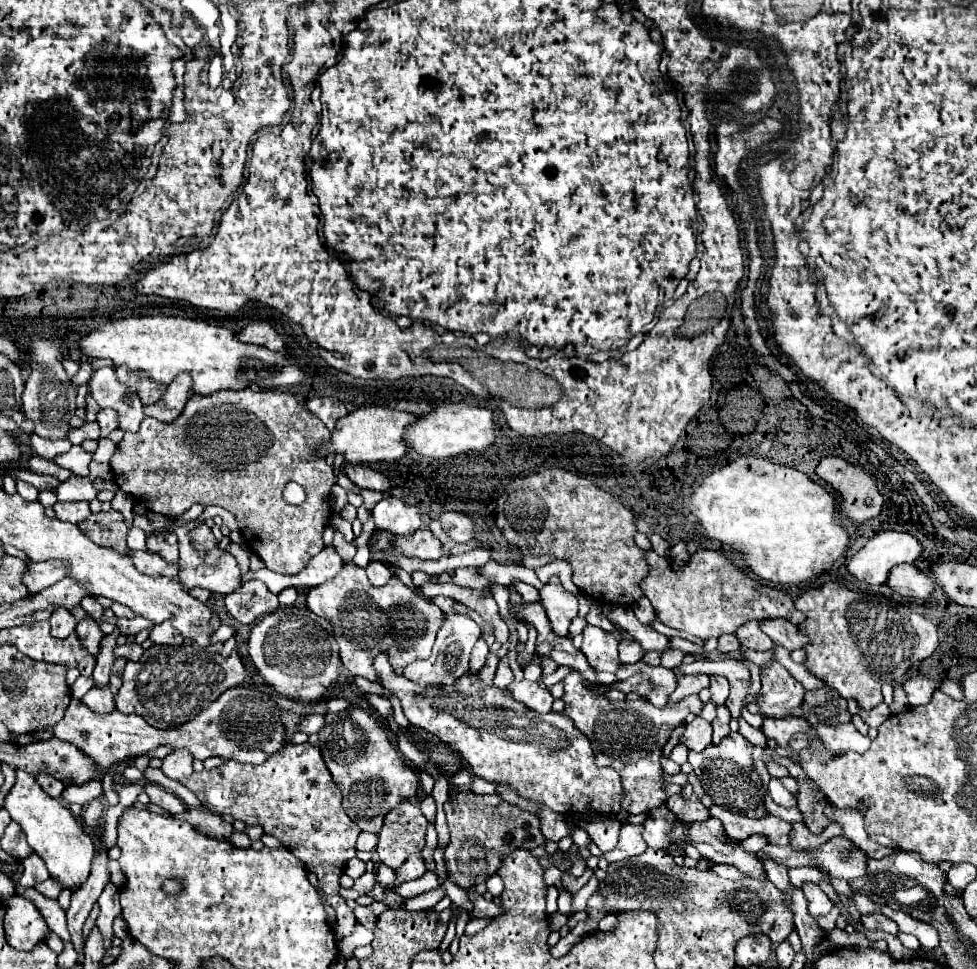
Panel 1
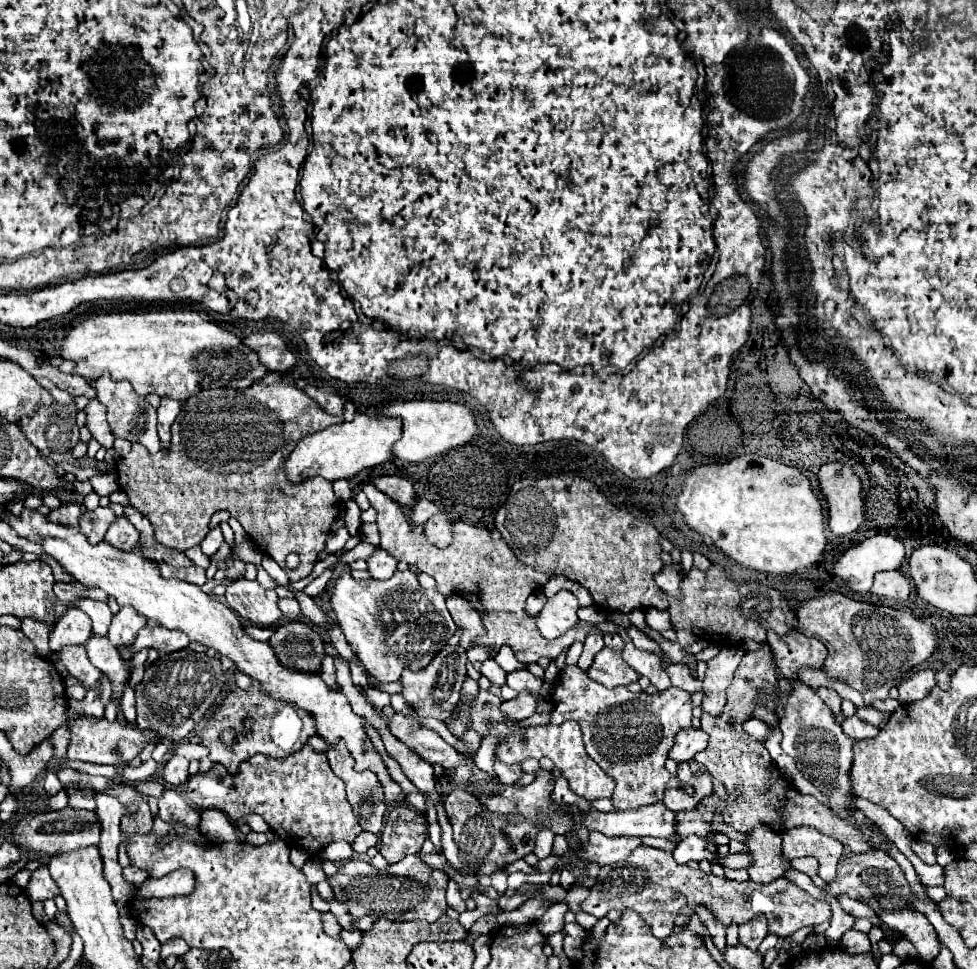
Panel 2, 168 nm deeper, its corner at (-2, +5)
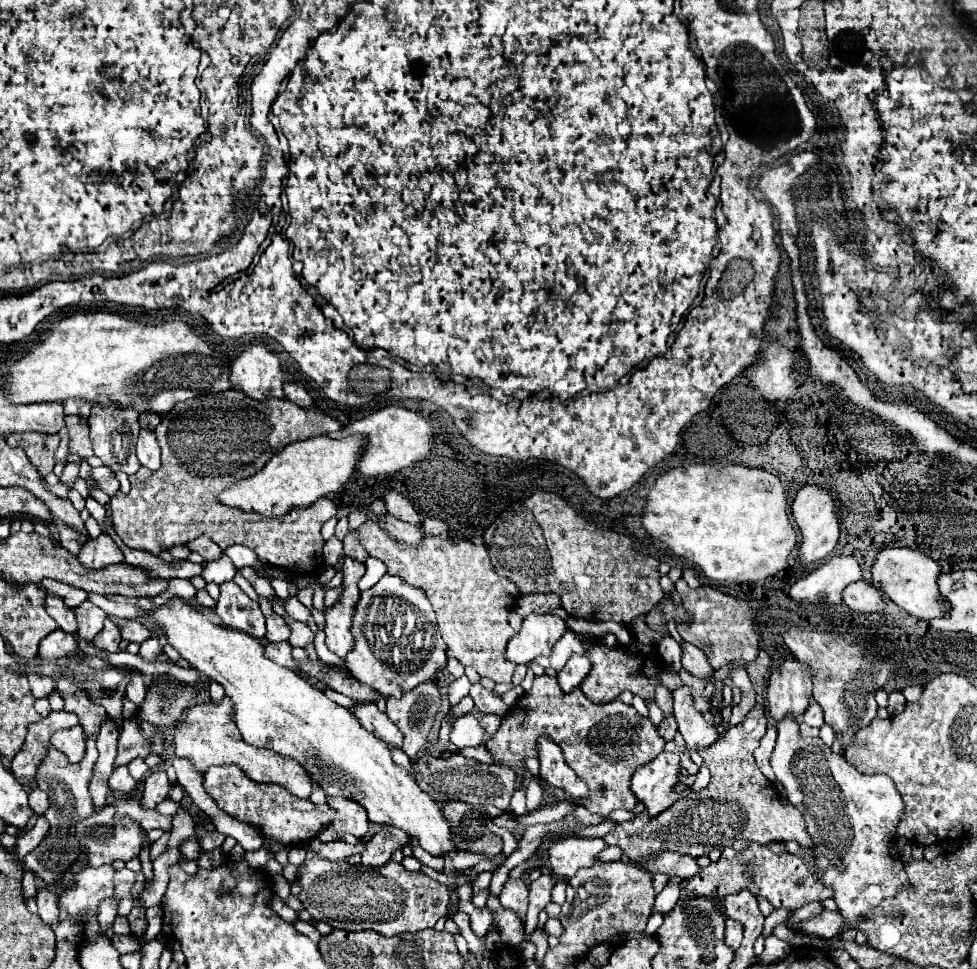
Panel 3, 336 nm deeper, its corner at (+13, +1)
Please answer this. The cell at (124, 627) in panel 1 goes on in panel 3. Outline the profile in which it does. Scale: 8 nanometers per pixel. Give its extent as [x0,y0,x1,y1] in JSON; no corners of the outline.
[92,618,120,652]

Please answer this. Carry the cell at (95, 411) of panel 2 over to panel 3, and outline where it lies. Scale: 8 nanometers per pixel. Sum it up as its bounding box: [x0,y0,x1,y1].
[66,416,92,458]

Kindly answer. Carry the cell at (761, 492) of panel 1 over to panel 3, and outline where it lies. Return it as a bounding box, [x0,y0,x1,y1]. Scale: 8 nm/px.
[642,464,796,584]

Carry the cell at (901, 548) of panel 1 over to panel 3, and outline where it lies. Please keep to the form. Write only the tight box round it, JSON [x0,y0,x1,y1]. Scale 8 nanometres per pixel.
[788,556,862,604]

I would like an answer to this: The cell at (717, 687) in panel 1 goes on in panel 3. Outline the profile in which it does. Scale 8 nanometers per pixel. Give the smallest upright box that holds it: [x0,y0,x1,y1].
[672,686,720,750]

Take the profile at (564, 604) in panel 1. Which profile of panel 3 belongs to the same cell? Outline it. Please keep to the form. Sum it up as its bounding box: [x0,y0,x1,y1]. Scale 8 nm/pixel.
[506,614,566,664]

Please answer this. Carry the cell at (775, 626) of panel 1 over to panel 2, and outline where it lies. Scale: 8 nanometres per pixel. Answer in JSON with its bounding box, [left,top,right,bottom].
[767,630,827,680]

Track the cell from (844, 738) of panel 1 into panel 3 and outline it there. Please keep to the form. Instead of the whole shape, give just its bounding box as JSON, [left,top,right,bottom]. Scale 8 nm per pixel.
[770,718,908,926]

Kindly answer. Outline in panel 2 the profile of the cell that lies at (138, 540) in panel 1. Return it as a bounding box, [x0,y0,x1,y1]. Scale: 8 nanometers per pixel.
[105,518,139,550]

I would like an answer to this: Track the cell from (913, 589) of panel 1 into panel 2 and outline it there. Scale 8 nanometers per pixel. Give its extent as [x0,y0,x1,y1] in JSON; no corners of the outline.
[871,570,911,600]

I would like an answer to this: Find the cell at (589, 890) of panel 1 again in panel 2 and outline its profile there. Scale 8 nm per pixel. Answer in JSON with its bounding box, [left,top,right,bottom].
[537,902,569,936]

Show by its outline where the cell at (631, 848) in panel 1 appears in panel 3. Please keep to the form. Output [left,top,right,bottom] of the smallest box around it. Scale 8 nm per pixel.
[548,838,606,878]

